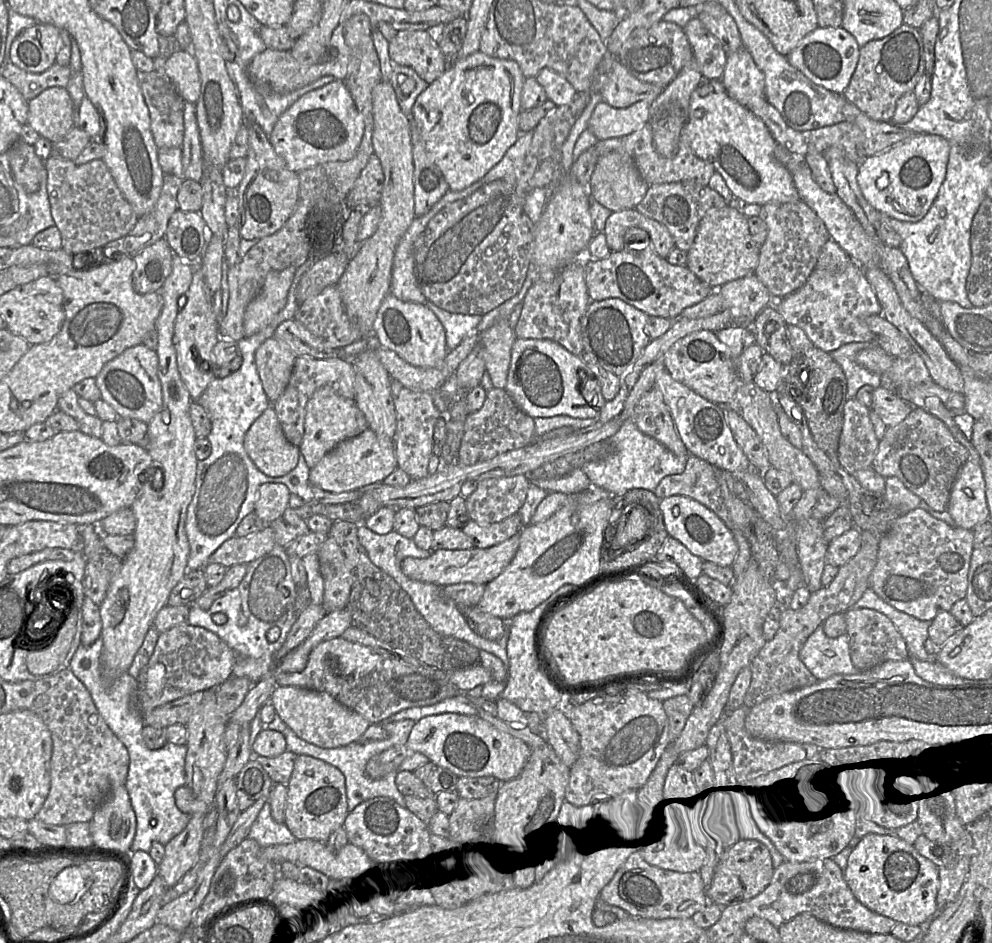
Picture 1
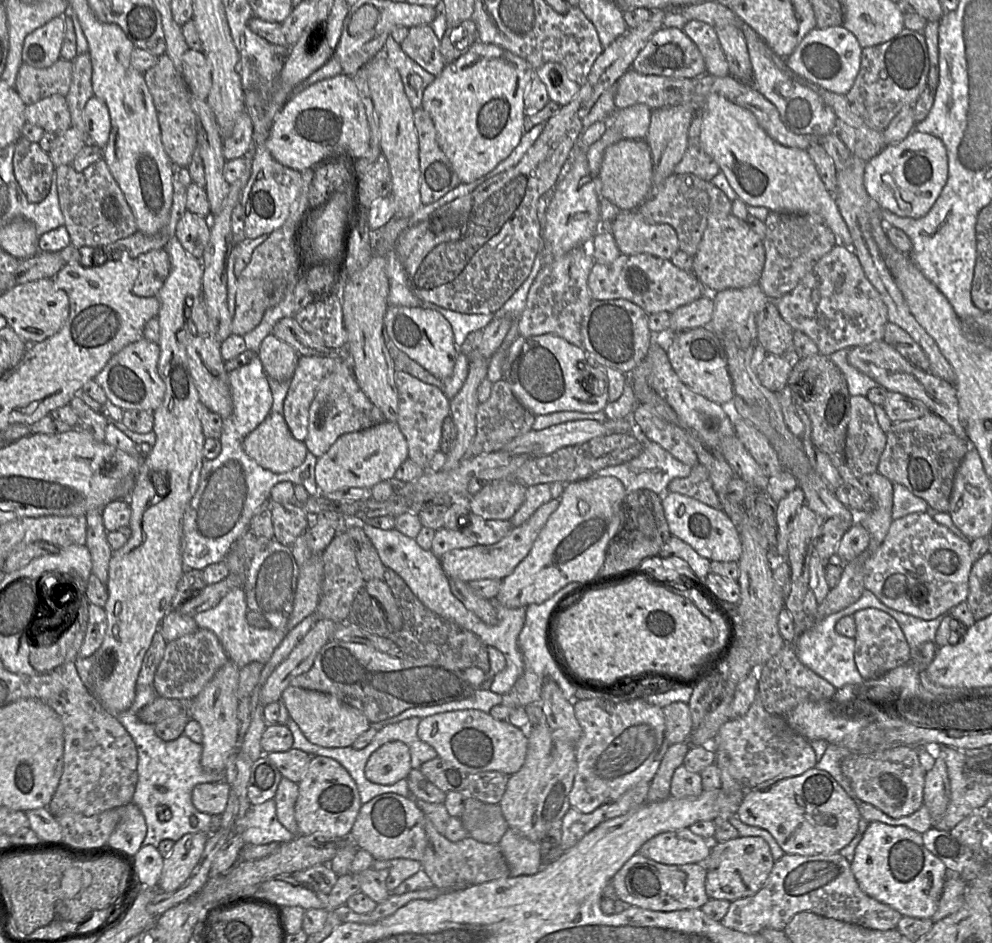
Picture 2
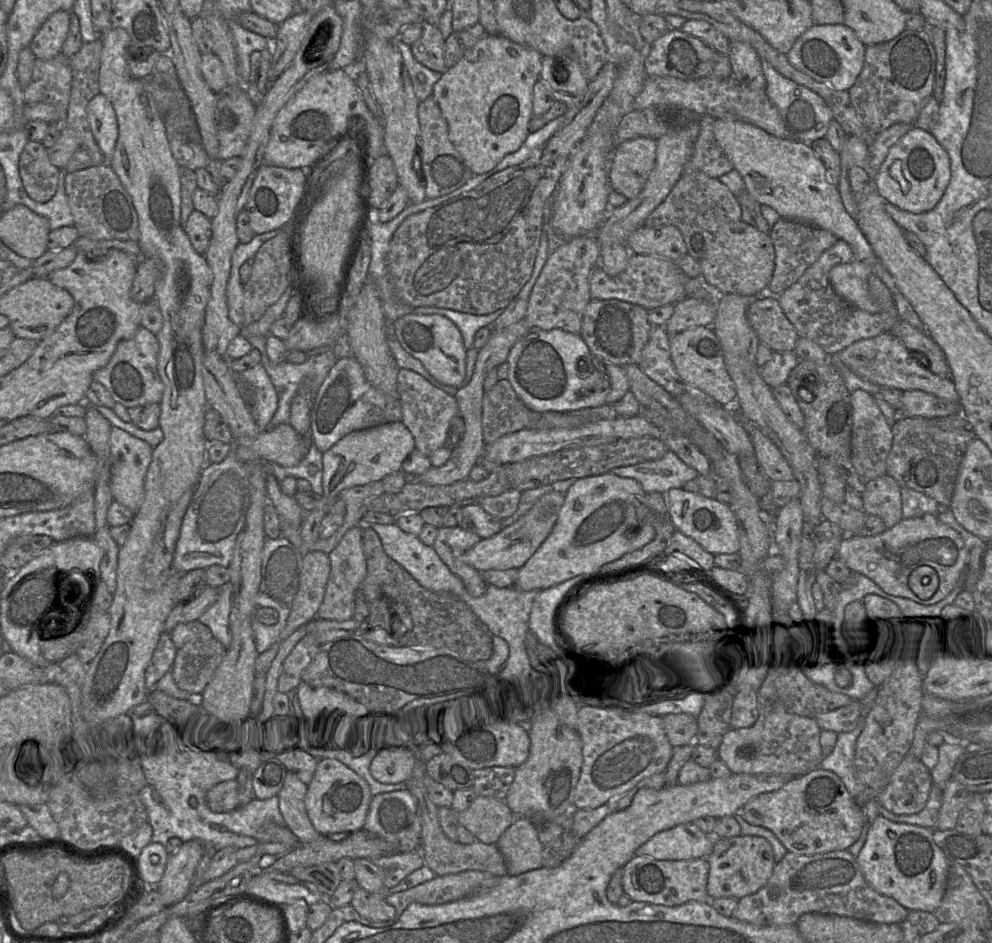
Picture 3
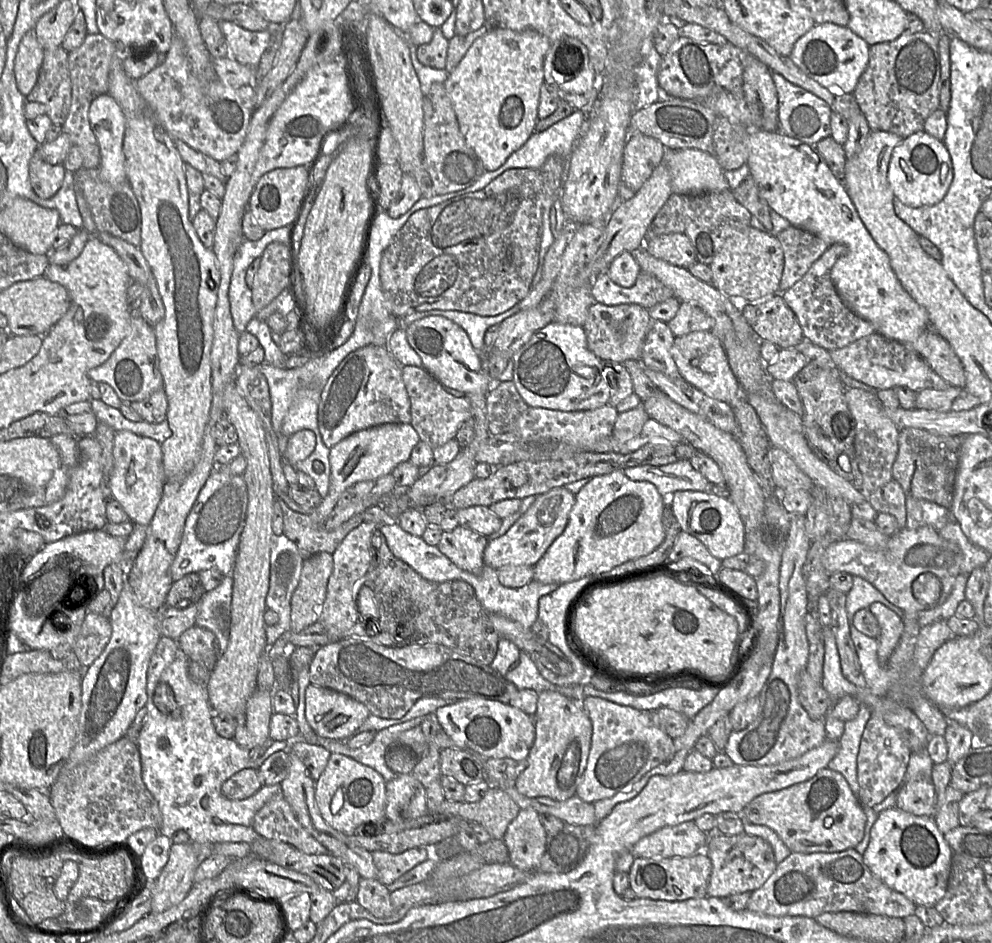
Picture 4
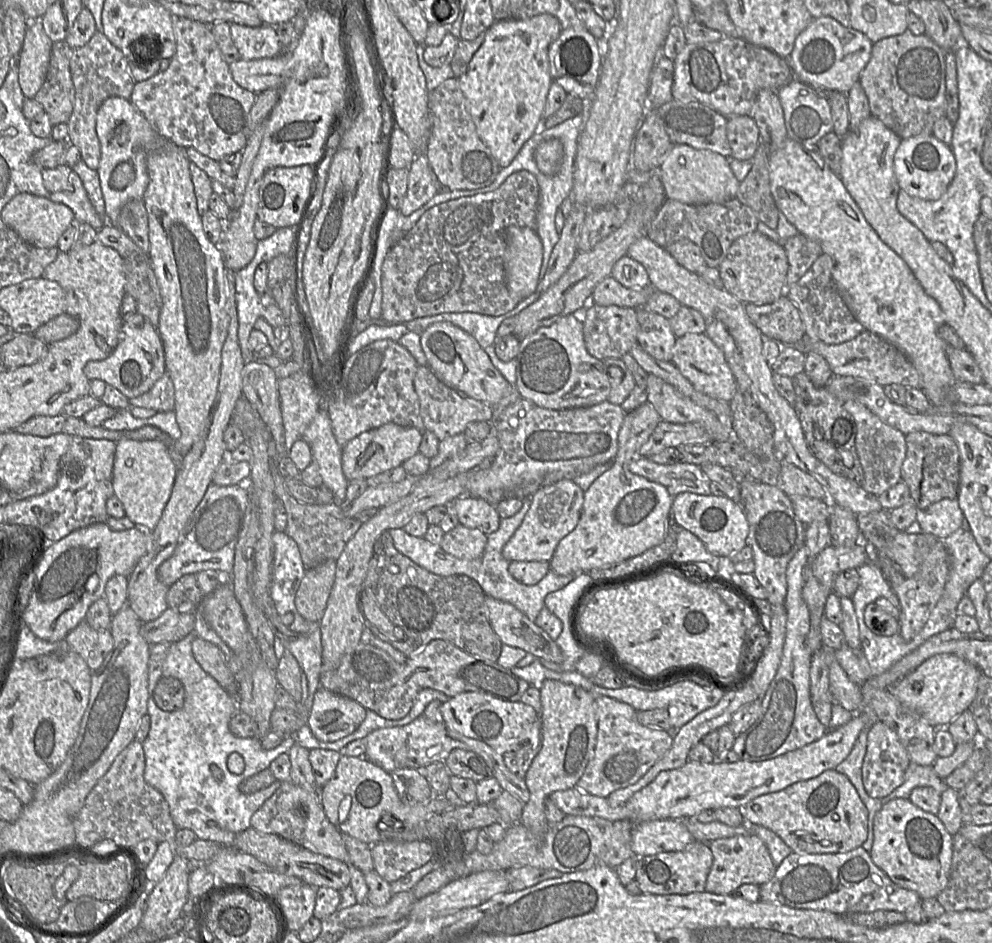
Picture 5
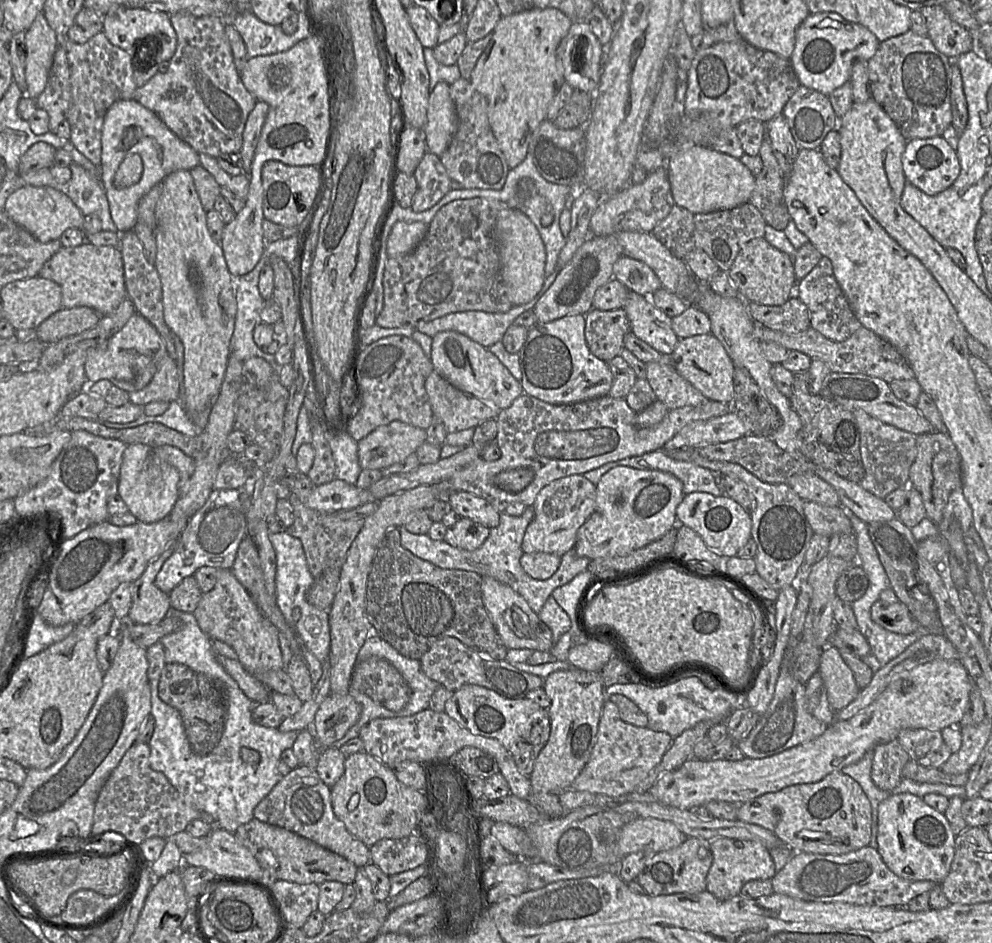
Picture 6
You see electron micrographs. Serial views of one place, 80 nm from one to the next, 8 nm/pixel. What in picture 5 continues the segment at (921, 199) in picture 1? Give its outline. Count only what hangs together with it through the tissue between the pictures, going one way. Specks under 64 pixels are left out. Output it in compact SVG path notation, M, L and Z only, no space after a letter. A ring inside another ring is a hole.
M931 134L902 140L895 152L893 165L900 190L929 201L937 200L945 193L956 172L956 161L950 146Z

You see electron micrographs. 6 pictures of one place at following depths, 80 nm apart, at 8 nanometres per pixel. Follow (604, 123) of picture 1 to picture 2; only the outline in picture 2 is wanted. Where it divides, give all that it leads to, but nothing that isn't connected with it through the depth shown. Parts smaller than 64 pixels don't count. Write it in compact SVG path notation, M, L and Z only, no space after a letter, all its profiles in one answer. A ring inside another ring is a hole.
M645 104L615 109L604 121L606 129L614 128L623 139L643 139L649 130L652 109Z

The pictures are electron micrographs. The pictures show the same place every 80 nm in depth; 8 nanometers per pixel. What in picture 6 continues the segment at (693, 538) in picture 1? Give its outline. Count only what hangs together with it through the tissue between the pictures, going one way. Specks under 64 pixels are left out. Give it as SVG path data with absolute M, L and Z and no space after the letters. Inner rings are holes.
M706 492L686 494L676 508L676 518L695 531L706 546L723 557L734 557L751 538L750 513L732 498Z

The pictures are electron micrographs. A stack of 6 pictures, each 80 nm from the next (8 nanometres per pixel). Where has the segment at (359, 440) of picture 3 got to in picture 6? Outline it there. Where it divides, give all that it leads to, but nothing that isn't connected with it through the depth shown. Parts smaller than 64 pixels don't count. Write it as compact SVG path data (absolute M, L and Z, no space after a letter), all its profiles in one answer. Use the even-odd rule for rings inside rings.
M393 421L358 441L359 464L362 469L382 470L416 453L425 441L425 430Z

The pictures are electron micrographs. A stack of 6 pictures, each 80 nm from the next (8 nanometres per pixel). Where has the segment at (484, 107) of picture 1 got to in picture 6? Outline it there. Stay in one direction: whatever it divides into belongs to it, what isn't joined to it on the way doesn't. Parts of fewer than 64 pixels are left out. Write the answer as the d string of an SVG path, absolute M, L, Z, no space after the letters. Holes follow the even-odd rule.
M553 7L502 17L471 73L469 81L488 102L489 123L510 169L526 158L533 134L546 119L549 105L564 82L556 50L572 24L566 14Z

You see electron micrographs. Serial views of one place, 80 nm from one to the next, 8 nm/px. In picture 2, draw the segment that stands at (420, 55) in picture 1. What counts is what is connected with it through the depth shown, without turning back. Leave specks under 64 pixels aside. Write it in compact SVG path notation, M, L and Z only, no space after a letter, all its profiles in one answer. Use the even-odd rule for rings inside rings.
M430 25L411 27L400 46L407 56L435 77L446 66L440 51L440 40Z

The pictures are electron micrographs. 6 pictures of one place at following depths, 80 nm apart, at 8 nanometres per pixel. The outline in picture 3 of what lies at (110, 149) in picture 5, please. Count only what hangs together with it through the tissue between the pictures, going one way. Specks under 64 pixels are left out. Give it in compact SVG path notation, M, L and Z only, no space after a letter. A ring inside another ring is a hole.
M103 94L94 96L87 105L87 116L92 134L108 162L115 150L119 132L112 103Z

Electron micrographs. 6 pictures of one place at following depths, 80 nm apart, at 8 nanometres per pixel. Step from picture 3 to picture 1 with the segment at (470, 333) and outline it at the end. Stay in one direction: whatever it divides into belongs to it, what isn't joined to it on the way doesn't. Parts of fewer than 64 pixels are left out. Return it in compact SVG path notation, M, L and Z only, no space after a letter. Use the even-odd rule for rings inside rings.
M427 300L427 304L424 303L423 305L431 309L441 321L446 332L446 344L449 351L456 348L466 337L467 333L471 329L477 328L482 320L482 316L480 315L451 313L438 307L430 300Z

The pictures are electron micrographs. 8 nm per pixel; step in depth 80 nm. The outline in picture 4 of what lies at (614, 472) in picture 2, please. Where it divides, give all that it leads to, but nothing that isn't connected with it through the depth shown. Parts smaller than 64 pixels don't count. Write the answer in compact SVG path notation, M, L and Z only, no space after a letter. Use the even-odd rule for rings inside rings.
M683 459L661 466L625 468L623 473L632 481L652 483L662 496L676 491L705 492L708 486L708 480L693 468L689 460Z

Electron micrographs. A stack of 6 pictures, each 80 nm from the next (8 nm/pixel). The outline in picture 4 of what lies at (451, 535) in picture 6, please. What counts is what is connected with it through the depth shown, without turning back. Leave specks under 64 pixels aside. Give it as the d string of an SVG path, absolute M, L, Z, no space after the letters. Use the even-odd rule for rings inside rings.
M458 525L453 530L442 532L437 547L460 569L472 574L479 574L484 566L483 553L488 541L486 536Z

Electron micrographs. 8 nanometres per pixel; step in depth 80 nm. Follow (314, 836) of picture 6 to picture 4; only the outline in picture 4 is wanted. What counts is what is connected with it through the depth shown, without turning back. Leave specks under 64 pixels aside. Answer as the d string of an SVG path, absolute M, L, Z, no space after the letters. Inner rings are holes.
M282 794L274 796L255 814L252 828L263 838L288 843L308 855L328 853L299 823Z

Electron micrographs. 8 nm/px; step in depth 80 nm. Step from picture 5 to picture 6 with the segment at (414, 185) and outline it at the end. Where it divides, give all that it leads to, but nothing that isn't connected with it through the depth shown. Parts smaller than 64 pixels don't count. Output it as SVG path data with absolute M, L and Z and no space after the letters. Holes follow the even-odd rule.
M431 152L425 153L413 176L417 181L417 191L410 208L415 212L430 209L452 189L452 180L440 157Z

